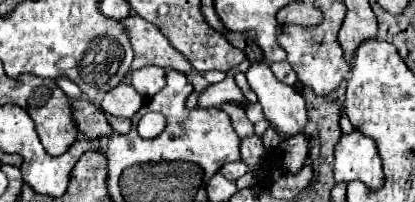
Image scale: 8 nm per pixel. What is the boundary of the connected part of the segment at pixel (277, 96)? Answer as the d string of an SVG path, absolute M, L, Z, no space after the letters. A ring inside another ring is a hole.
M266 58L260 62L250 62L248 84L256 92L266 120L276 124L284 136L294 136L304 130L308 122L304 98L296 92L296 88L282 84L274 76Z

